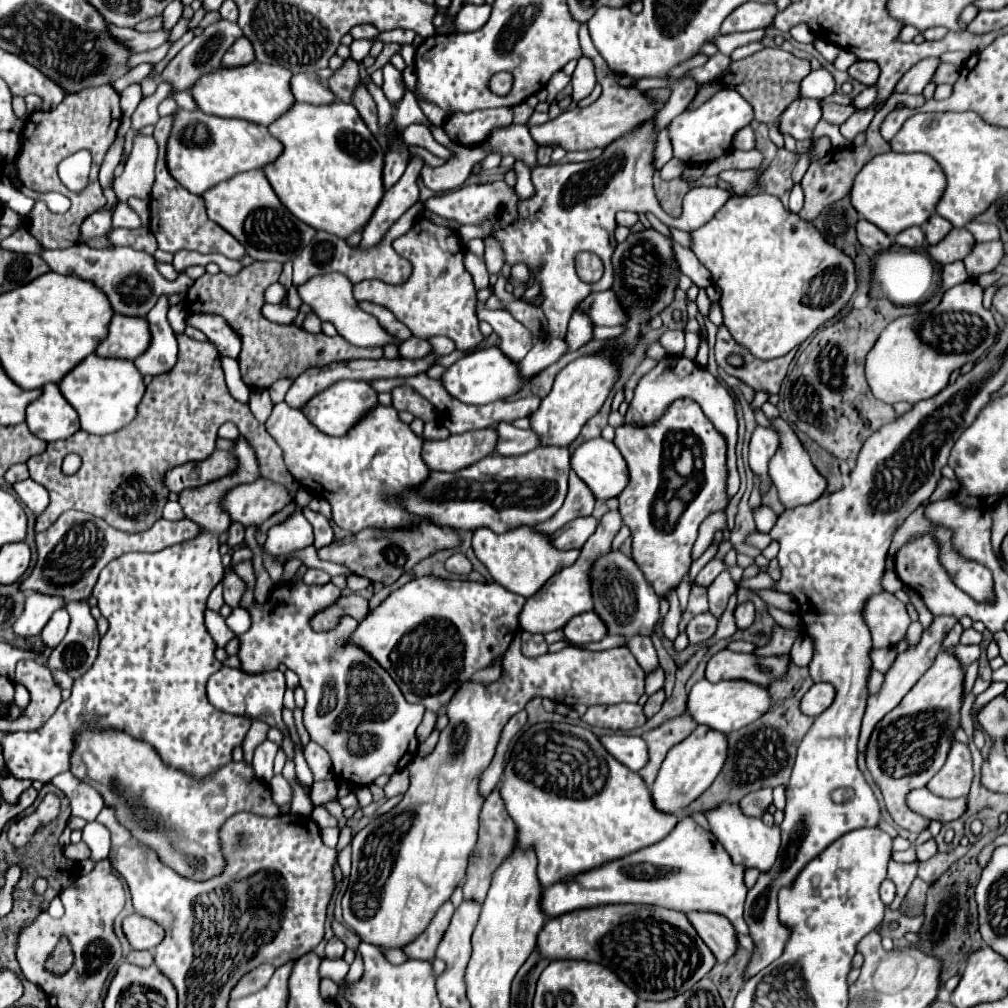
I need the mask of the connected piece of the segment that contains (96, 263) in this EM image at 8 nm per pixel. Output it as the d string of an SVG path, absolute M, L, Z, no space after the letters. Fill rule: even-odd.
M17 229L13 235L5 237L1 241L5 249L13 249L19 253L37 253L41 255L49 267L55 273L65 273L65 275L77 275L83 281L95 283L99 287L109 303L111 309L119 315L127 317L145 317L151 307L157 303L159 295L173 295L173 293L187 293L187 289L193 285L193 281L187 275L179 275L177 281L167 281L161 277L161 273L155 267L155 259L143 251L135 251L131 247L107 247L107 249L91 249L85 244L77 244L63 249L63 251L43 251L41 245L27 233L27 229Z

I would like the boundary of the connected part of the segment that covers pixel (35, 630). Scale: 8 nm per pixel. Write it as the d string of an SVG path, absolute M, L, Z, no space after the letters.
M29 593L25 597L25 607L19 619L13 625L13 633L17 637L35 637L41 633L45 623L51 619L53 611L61 609L65 605L63 599L59 597L49 597L49 595L39 595L39 593Z

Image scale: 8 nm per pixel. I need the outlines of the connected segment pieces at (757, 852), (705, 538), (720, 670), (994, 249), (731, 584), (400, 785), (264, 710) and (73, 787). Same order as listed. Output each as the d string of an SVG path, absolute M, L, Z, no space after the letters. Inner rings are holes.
M723 803L719 805L717 809L709 811L705 815L709 819L709 825L713 829L713 835L719 839L719 843L727 849L729 857L733 863L737 865L743 865L745 869L757 869L761 873L767 873L775 859L777 859L777 853L779 853L779 829L769 829L765 827L765 823L761 819L755 819L755 817L745 817L739 809L739 805L729 805L729 803Z
M721 511L721 513L709 515L709 517L701 523L701 527L699 527L699 537L697 537L695 547L693 547L693 551L691 551L691 559L693 559L693 561L699 559L699 557L703 555L703 551L709 547L709 543L713 541L715 531L723 531L723 529L727 529L727 525L725 525L725 513Z
M723 649L709 659L705 677L711 683L723 679L743 679L761 687L771 687L773 681L787 673L787 663L791 663L791 655L757 657L755 653L735 653Z
M987 241L987 243L975 243L971 255L967 255L967 259L963 259L963 263L965 263L971 279L975 279L977 275L993 271L999 265L1001 257L1003 257L1003 243Z
M723 571L707 589L709 595L709 613L719 619L727 607L727 599L729 595L735 593L735 581L731 579L731 575L727 571Z
M405 767L405 769L399 769L397 773L393 773L389 777L389 781L383 787L383 791L385 791L385 797L391 799L395 795L403 795L407 791L407 787L409 787L409 769Z
M221 667L215 675L211 675L211 679L207 683L207 697L219 711L241 715L247 719L261 719L267 725L277 727L279 731L285 729L285 723L281 719L283 693L285 693L285 675L281 671L247 675L239 669L235 671L231 667Z
M69 771L55 775L51 779L51 783L57 789L61 789L67 795L67 799L71 801L71 815L73 817L81 817L85 821L95 821L95 817L103 809L103 799L91 785L79 781Z

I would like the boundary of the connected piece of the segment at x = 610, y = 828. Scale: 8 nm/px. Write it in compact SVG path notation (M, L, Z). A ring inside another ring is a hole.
M535 723L525 729L505 763L499 793L505 811L517 827L517 847L533 849L537 855L537 877L543 887L649 847L661 841L679 821L677 815L663 815L655 809L643 779L619 765L599 743L595 733L569 723Z

